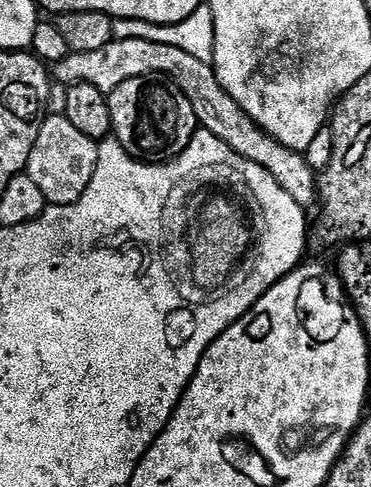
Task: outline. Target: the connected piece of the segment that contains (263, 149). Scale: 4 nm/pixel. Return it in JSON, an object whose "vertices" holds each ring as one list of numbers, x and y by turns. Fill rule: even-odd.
{"vertices":[[114,38,109,45,102,46,99,50,90,50,87,53,70,51,63,62,52,65,51,76,62,86,86,84,95,86,95,90,106,94,123,86,123,82,131,82,131,78,168,78,175,82,175,87,191,102,200,127,215,134,215,138,227,142,227,146,231,146,235,154,263,166,263,170,267,170,267,174,271,174,271,178,275,178,275,182,279,182,279,186,283,186,283,190,287,190,287,194,291,194,291,198,295,198,301,208,312,210,318,207,319,176,305,161,305,154,283,146,275,138,271,138,271,134,264,132,245,113,243,106,239,106,239,102,235,102,235,98,231,98,231,94,223,90,210,61,195,58,195,54,179,50,179,46,167,46,167,42,151,42,147,38]]}

